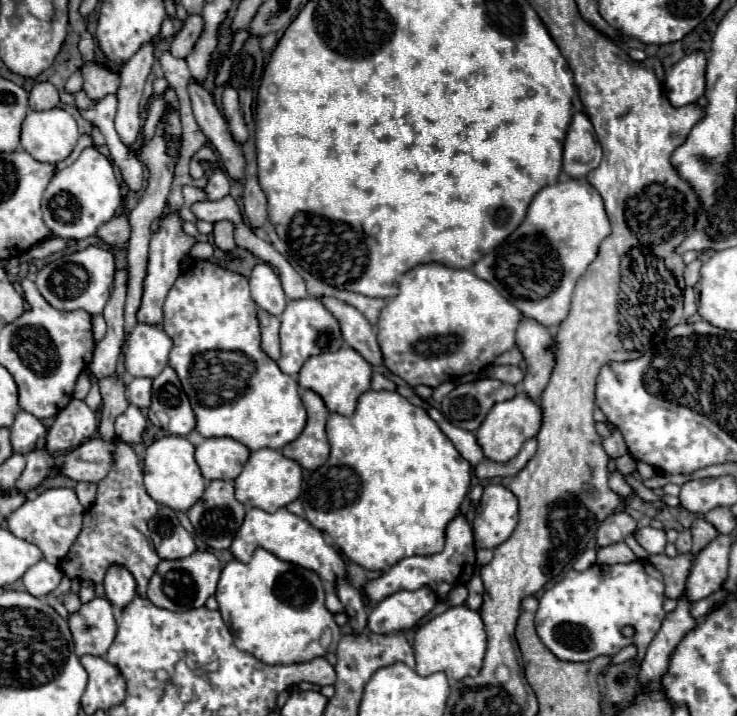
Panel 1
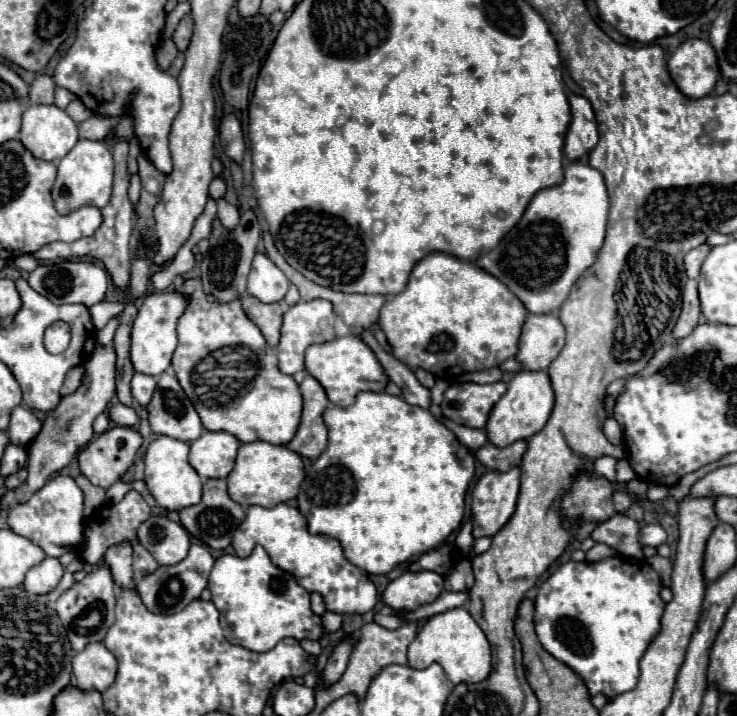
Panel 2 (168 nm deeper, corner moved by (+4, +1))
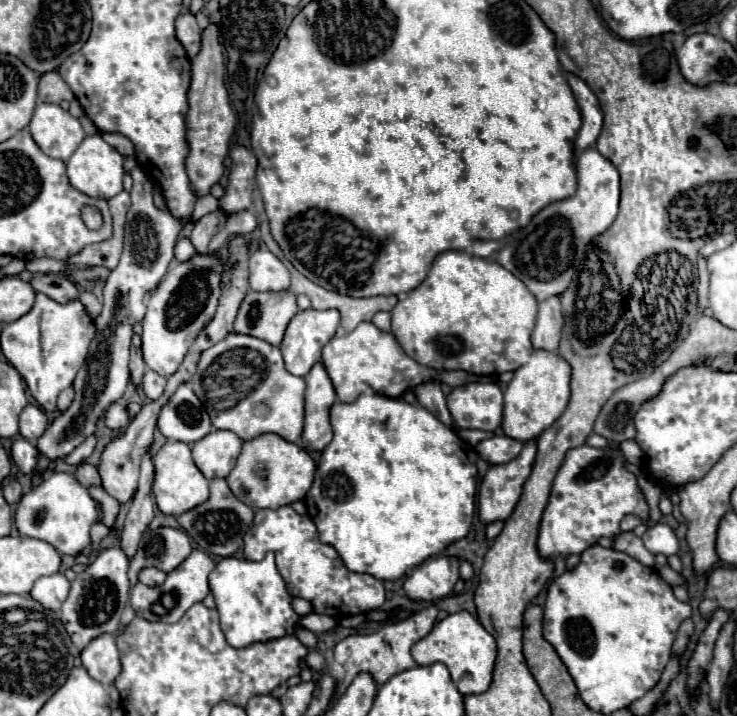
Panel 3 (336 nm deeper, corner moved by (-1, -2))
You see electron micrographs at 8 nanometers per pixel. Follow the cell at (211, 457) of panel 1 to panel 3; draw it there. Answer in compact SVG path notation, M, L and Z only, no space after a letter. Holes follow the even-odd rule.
M214 430L192 446L192 458L208 480L226 478L236 466L240 448L242 440L234 432Z

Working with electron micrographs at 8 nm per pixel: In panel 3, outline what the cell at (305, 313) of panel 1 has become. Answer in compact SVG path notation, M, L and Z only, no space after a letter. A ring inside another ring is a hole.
M330 308L330 310L302 310L298 312L288 328L286 328L286 334L284 334L284 340L282 340L282 356L284 356L284 364L286 364L286 370L294 376L306 376L310 372L310 368L320 362L320 350L322 346L336 334L336 328L340 324L340 312Z

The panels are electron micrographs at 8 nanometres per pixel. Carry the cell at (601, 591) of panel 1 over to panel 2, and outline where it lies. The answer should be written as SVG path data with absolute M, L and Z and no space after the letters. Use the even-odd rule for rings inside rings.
M625 555L605 557L601 561L567 561L547 581L541 583L535 599L535 631L541 645L561 663L569 665L585 683L591 697L617 697L631 691L639 679L639 661L649 643L661 629L665 609L659 597L661 579L647 561L629 559Z

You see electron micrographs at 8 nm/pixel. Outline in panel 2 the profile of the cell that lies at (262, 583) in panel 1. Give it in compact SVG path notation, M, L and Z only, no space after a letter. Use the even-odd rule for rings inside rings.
M261 545L245 559L221 555L211 569L209 591L211 601L220 613L219 621L226 639L250 651L269 651L285 637L301 641L319 639L323 633L321 617L309 607L309 593L293 579L293 575L275 567Z

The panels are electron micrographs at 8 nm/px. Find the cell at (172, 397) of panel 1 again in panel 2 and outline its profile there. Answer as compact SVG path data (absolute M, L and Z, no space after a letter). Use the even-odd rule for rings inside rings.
M165 371L159 377L155 395L149 403L149 425L157 435L175 437L187 443L203 433L201 419L173 371Z

